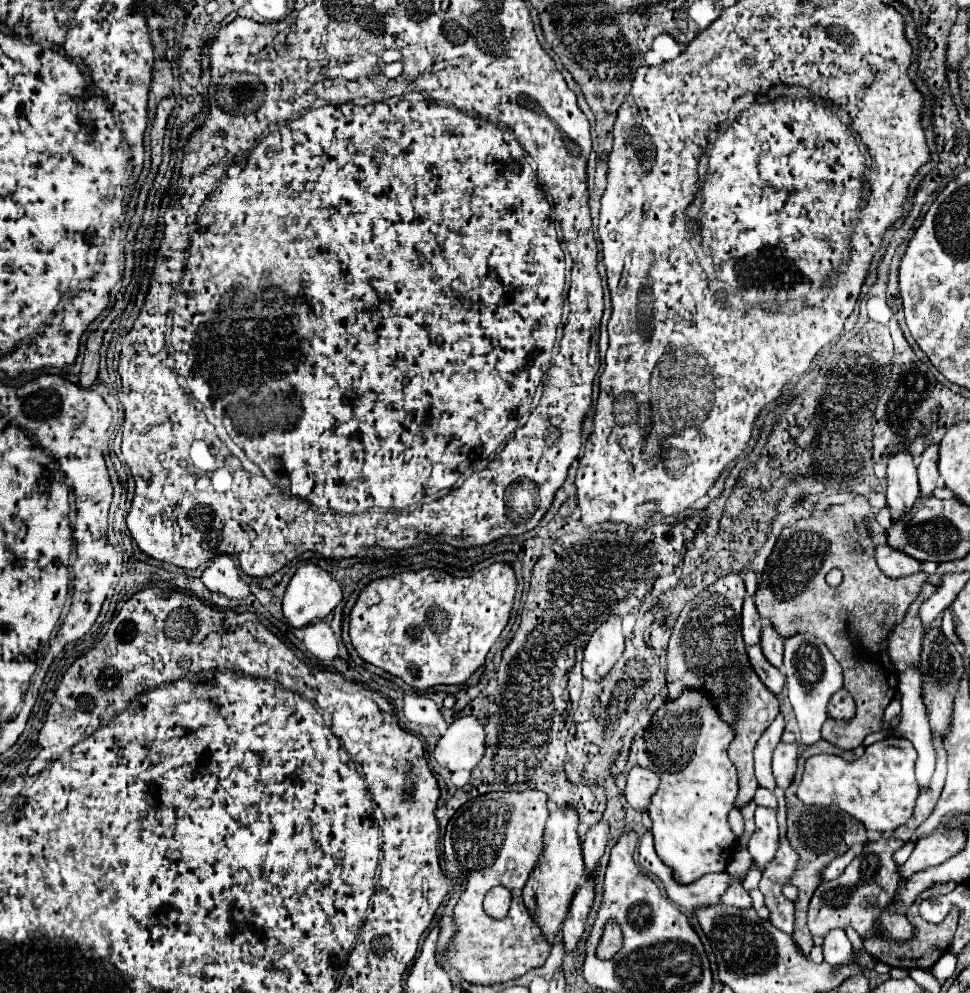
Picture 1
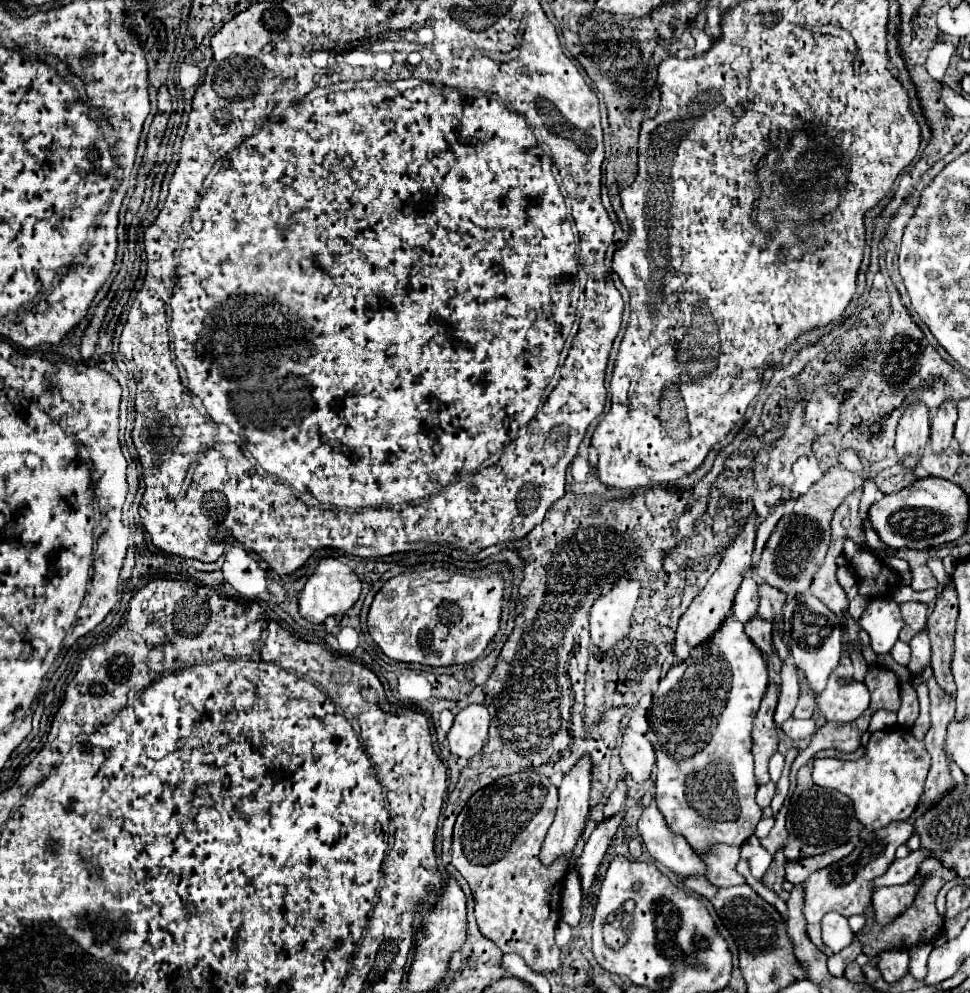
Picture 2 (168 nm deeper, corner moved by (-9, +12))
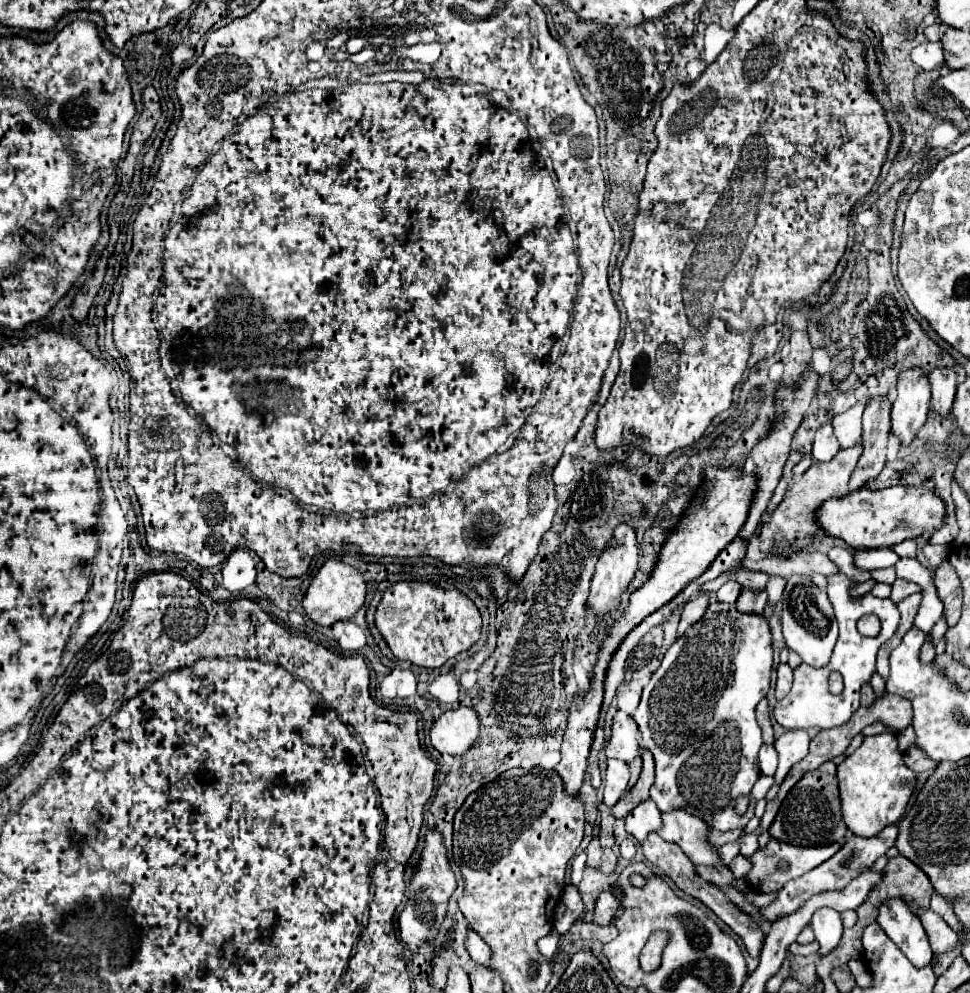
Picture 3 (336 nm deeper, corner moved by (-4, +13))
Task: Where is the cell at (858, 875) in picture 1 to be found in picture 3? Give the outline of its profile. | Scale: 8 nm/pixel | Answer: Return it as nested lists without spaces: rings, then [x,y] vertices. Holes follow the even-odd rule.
[[[891,825],[891,827],[885,827],[885,829],[883,829],[879,835],[875,835],[875,837],[857,837],[857,835],[853,835],[851,839],[847,839],[847,843],[839,849],[839,853],[837,853],[835,857],[827,859],[827,863],[821,863],[819,867],[815,867],[815,869],[809,871],[807,875],[801,875],[799,879],[793,879],[793,881],[785,883],[785,887],[777,893],[777,897],[775,897],[767,907],[759,909],[759,913],[761,913],[769,923],[773,923],[773,921],[777,921],[779,917],[785,917],[785,915],[789,915],[791,911],[799,909],[799,907],[801,907],[811,895],[815,895],[815,893],[833,891],[833,889],[843,889],[851,879],[857,877],[857,873],[865,871],[865,869],[871,867],[881,855],[885,855],[885,851],[887,851],[889,847],[893,847],[895,839],[897,839],[897,827],[893,827],[893,825]]]

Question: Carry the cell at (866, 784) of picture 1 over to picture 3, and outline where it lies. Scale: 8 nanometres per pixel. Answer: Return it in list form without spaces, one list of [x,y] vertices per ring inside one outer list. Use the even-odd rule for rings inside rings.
[[[891,733],[865,737],[859,749],[855,749],[855,753],[837,767],[837,779],[843,821],[855,835],[861,837],[873,837],[883,827],[897,823],[903,817],[915,789],[915,773],[907,769],[903,755],[897,749],[897,737]]]

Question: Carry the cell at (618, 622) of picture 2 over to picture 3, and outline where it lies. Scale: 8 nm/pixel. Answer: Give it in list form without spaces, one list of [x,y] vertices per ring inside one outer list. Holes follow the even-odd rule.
[[[627,523],[615,527],[613,537],[609,541],[609,545],[603,549],[603,555],[597,561],[593,579],[591,579],[591,593],[589,593],[589,607],[593,607],[593,611],[597,615],[603,615],[607,611],[613,611],[619,603],[619,597],[623,593],[623,589],[633,581],[633,575],[637,571],[637,537],[635,537],[635,529]]]

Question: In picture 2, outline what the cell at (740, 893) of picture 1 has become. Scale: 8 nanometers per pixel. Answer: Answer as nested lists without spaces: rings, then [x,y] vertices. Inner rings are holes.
[[[720,844],[720,846],[712,848],[712,852],[708,852],[708,856],[704,856],[704,862],[708,864],[708,880],[722,888],[746,884],[746,878],[736,872],[738,860],[740,860],[738,846]]]

